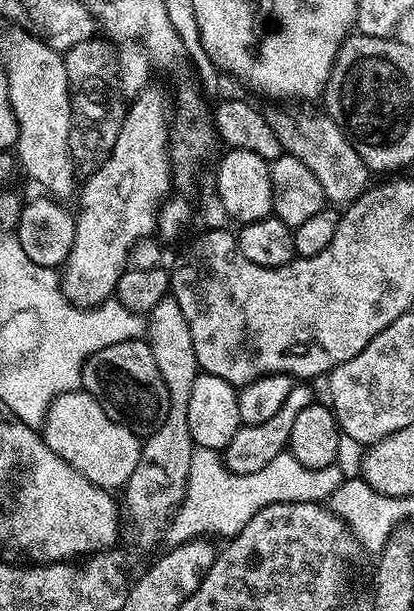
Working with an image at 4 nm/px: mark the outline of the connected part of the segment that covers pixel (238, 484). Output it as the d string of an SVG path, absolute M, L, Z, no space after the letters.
M195 448L192 465L188 467L186 497L172 518L172 528L168 533L169 544L182 545L210 533L219 533L222 539L229 539L248 527L248 519L252 519L256 511L272 503L327 502L344 480L340 466L335 463L323 469L304 467L300 459L296 459L289 451L283 451L262 470L236 475L228 468L219 450Z

